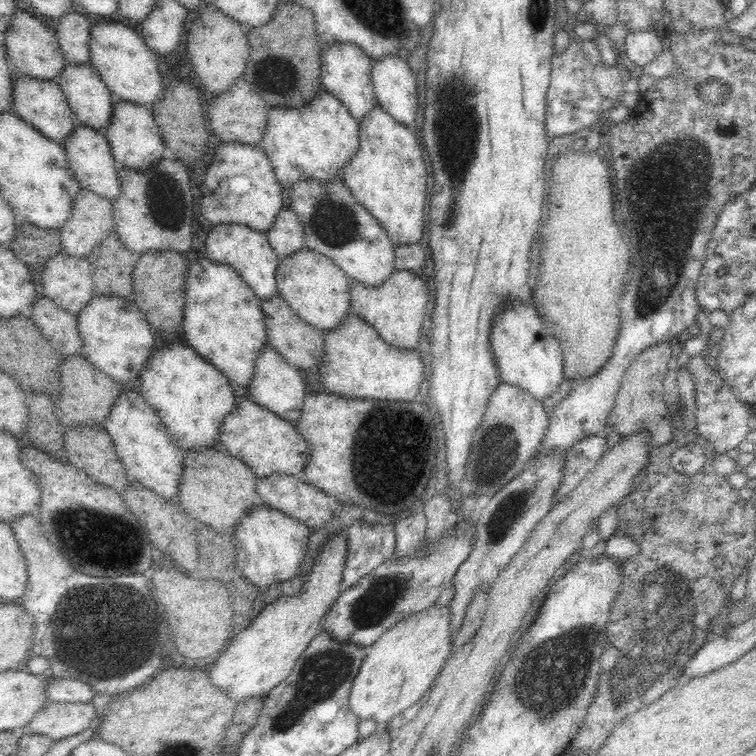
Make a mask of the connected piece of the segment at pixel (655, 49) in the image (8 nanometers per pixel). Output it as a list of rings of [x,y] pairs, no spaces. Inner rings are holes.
[[[630,31],[623,40],[624,57],[638,66],[648,64],[662,52],[662,42],[658,33]]]

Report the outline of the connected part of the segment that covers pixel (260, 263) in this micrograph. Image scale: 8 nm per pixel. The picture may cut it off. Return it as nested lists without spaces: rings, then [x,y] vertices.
[[[244,225],[212,226],[206,238],[205,256],[214,263],[225,264],[236,269],[238,275],[244,279],[244,282],[261,301],[278,295],[276,269],[279,267],[280,257],[274,252],[266,234],[252,231]]]

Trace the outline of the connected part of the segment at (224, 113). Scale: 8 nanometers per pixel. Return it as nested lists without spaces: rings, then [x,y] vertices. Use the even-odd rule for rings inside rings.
[[[236,80],[226,92],[213,97],[206,116],[207,124],[210,124],[212,130],[205,131],[215,134],[222,143],[240,143],[256,147],[263,139],[267,116],[267,104],[252,90],[250,84],[246,80]]]

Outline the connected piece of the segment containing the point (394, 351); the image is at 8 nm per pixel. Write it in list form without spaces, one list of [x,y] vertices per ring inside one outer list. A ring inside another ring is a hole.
[[[352,311],[342,326],[324,332],[324,360],[320,364],[320,382],[327,393],[347,400],[396,400],[396,402],[412,402],[420,392],[420,384],[424,382],[424,364],[416,351],[402,350],[388,345],[382,340],[374,327],[364,322]]]

